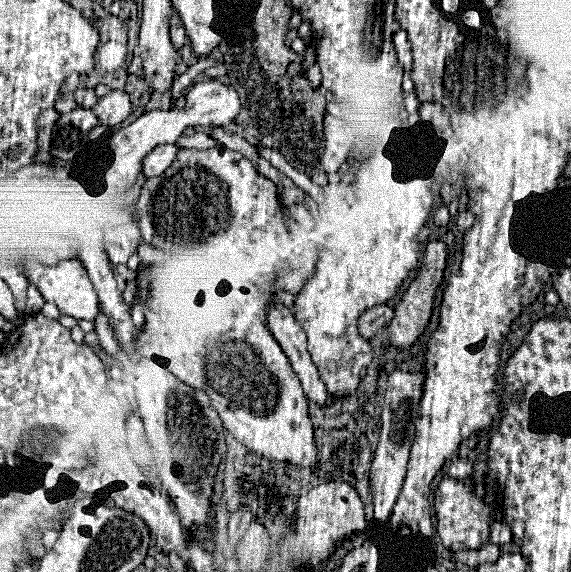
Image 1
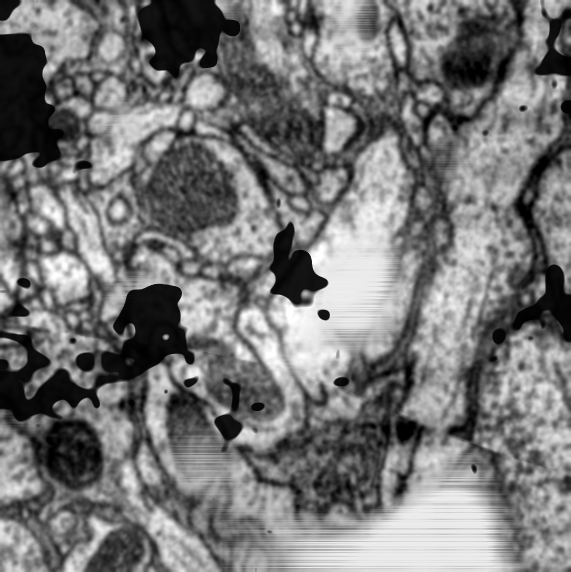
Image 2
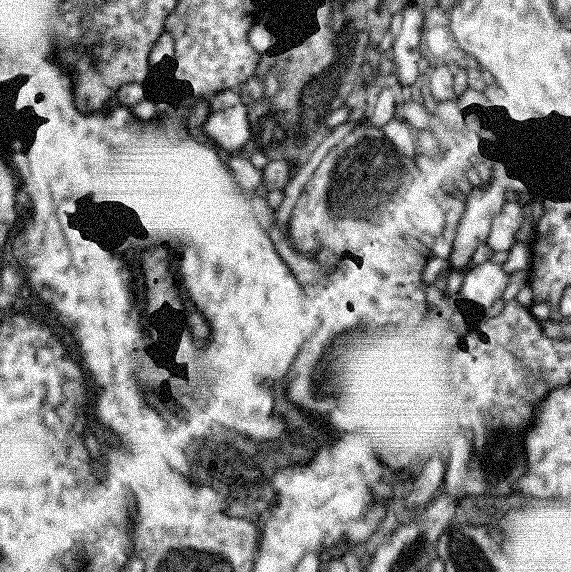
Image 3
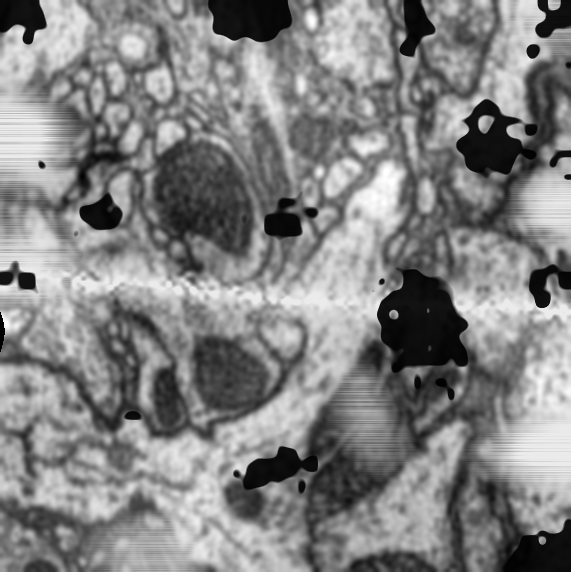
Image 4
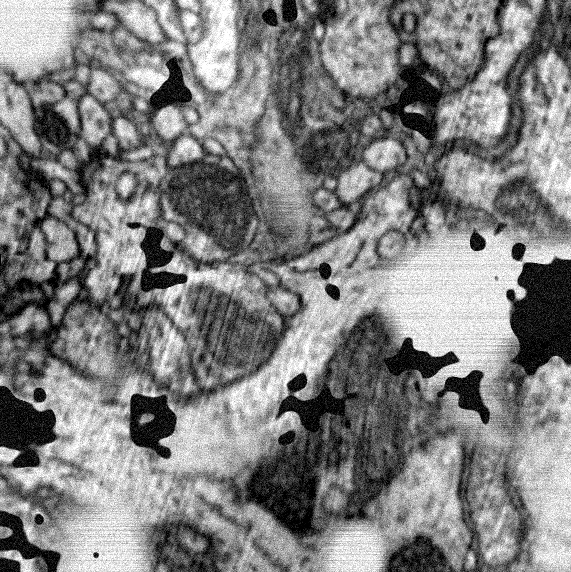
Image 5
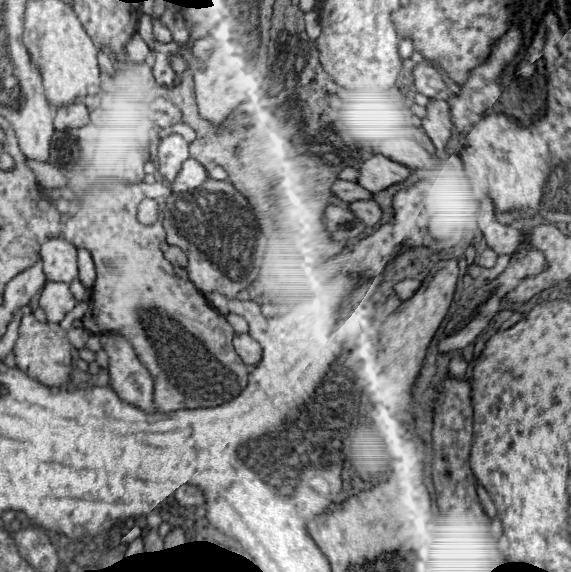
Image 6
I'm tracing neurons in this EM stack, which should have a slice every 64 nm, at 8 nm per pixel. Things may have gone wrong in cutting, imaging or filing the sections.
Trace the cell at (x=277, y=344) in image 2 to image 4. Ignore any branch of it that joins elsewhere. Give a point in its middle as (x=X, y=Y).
(x=288, y=340)

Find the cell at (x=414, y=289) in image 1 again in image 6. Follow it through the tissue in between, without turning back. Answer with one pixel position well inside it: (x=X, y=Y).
(x=416, y=321)

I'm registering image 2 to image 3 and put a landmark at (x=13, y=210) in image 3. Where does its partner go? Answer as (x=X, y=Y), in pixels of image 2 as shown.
(x=531, y=214)

